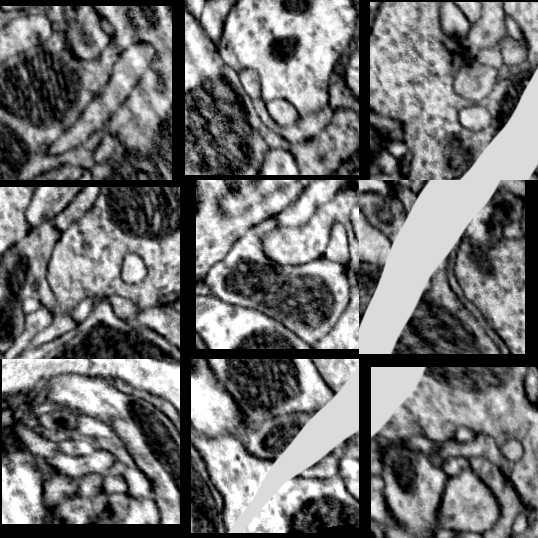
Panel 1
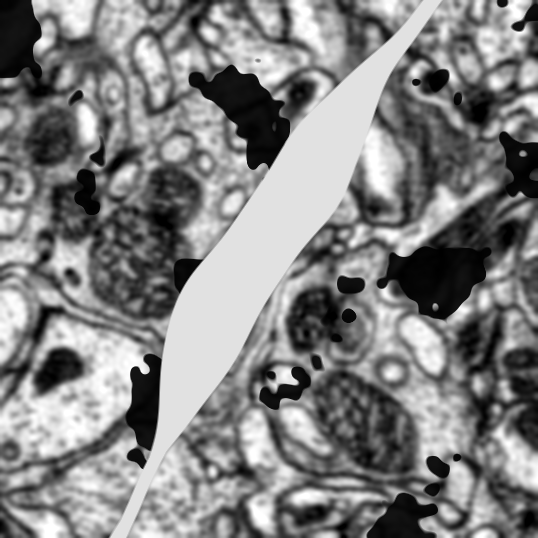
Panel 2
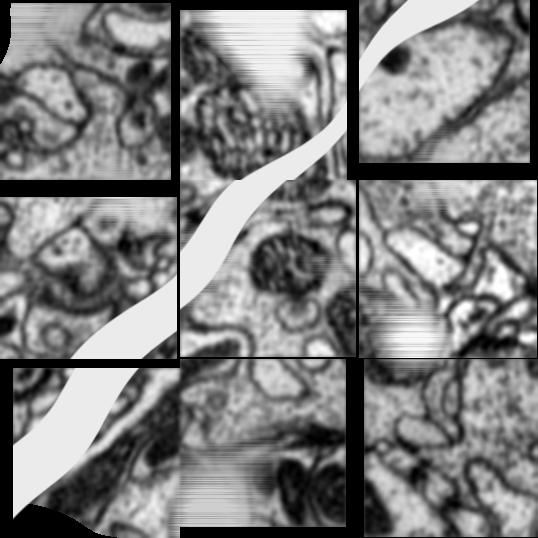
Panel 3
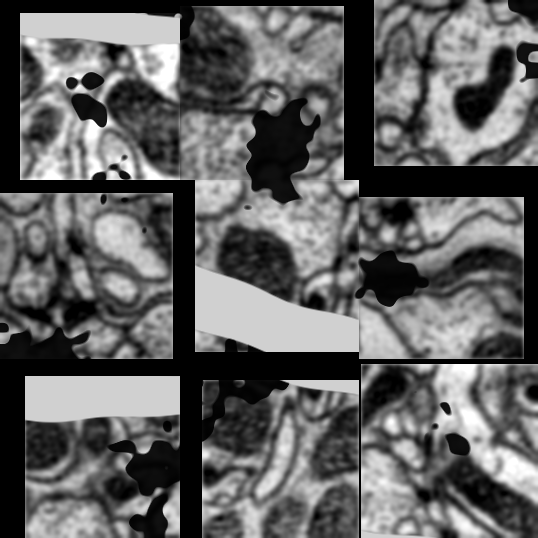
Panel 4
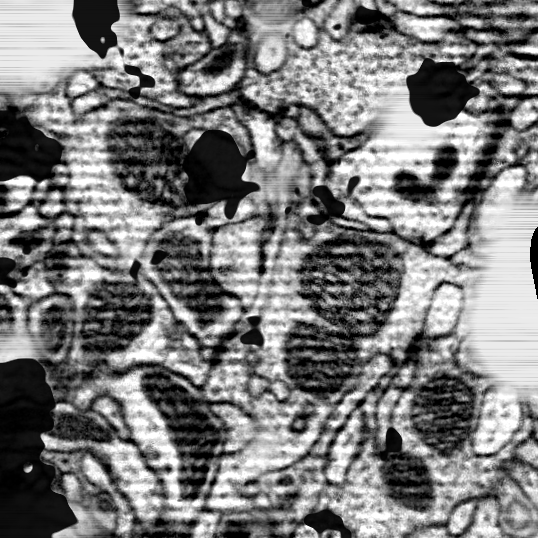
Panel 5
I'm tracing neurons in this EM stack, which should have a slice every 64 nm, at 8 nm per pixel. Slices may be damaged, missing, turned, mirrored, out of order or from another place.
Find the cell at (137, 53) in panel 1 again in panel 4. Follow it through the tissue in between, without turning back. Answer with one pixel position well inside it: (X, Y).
(282, 453)

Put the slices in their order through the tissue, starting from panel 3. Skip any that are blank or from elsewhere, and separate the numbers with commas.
3, 2, 5, 1, 4

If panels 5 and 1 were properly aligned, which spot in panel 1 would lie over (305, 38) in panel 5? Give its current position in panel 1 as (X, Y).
(468, 119)

